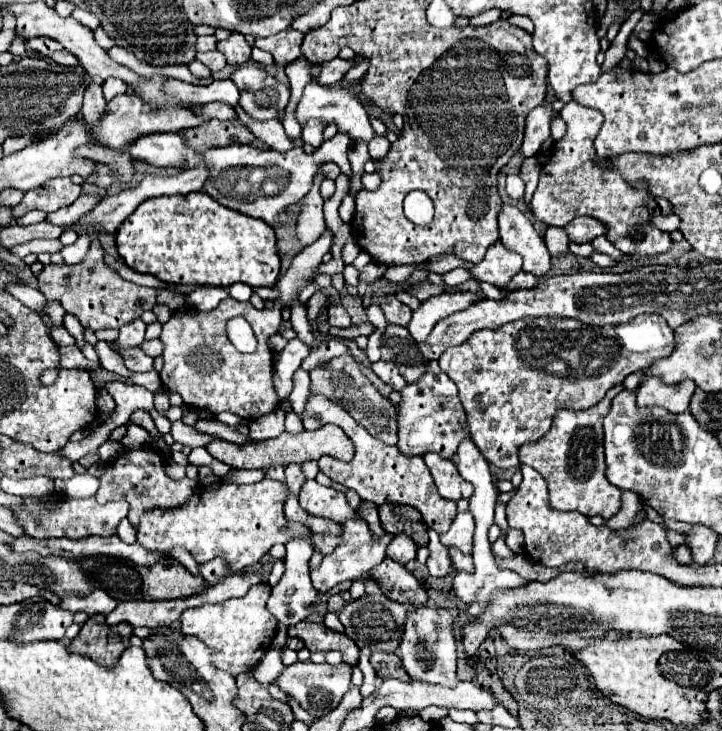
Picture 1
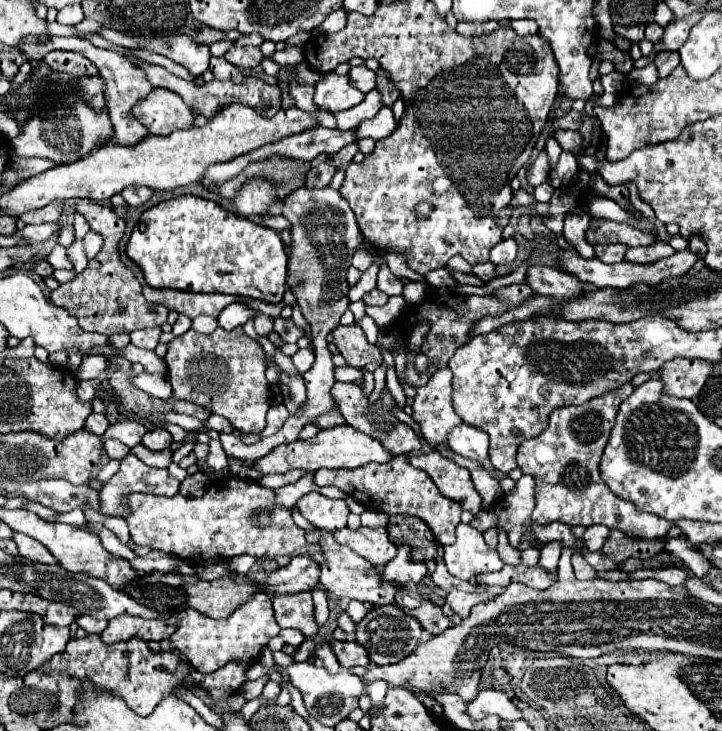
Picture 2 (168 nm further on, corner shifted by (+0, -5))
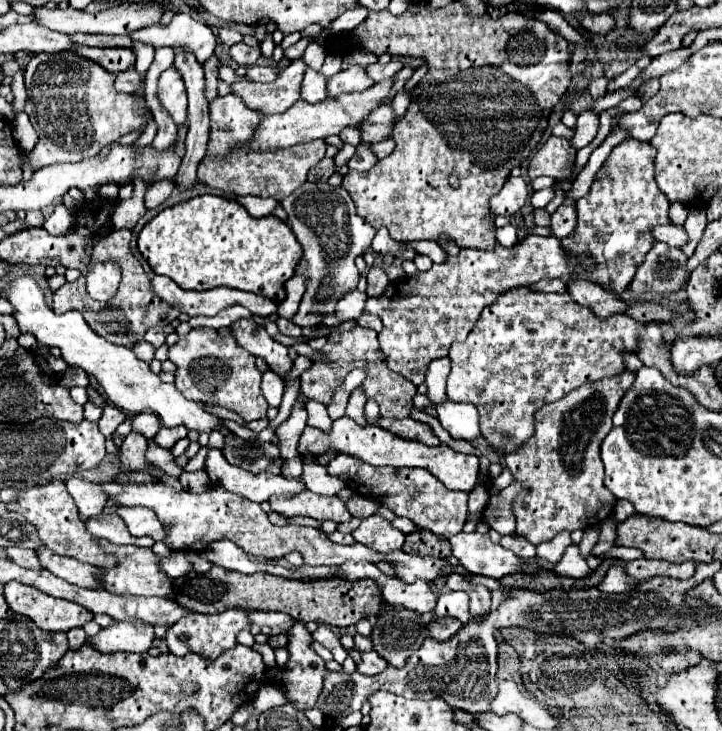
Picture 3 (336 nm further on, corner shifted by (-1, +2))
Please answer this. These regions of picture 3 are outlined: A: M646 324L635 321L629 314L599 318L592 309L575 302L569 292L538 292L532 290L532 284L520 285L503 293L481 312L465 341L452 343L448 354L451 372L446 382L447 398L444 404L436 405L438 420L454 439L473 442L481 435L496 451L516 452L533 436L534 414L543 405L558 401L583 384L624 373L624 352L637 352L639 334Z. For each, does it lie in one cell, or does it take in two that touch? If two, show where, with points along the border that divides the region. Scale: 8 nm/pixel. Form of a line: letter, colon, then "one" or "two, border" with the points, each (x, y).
A: two, border (447, 398), (455, 401), (469, 402), (476, 409), (478, 413), (478, 427), (481, 434)

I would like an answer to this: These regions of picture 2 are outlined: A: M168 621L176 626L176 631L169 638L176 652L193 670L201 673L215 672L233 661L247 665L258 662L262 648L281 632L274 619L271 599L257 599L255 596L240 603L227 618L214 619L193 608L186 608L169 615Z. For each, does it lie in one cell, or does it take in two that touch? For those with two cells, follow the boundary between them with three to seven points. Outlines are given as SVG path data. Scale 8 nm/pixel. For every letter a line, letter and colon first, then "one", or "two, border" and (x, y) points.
A: one

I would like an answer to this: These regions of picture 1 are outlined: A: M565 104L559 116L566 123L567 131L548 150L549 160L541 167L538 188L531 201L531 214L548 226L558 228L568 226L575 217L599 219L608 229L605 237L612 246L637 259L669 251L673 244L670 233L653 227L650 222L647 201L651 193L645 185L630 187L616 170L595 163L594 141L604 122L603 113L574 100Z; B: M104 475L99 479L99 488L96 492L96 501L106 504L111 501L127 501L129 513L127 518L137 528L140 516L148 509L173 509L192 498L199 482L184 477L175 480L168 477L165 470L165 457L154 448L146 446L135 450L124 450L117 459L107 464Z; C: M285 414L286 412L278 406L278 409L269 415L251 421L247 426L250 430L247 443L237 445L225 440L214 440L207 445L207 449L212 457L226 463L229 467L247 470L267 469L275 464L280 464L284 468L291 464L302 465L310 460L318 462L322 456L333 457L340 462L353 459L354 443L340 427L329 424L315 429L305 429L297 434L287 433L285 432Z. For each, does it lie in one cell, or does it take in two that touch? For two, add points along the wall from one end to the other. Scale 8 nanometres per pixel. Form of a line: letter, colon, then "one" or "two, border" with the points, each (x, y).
A: one
B: one
C: two, border (285, 432), (281, 432), (274, 438), (268, 438), (263, 441), (248, 442)

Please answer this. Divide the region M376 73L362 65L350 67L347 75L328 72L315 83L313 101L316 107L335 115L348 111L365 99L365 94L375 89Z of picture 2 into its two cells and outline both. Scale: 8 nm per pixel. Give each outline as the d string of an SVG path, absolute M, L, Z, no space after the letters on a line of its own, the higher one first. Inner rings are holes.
M364 63L362 65L350 67L347 76L353 88L357 88L360 92L363 92L364 95L375 89L376 73L368 69Z
M332 71L320 75L320 80L315 83L314 104L332 115L351 110L364 99L363 92L353 88L347 75Z

